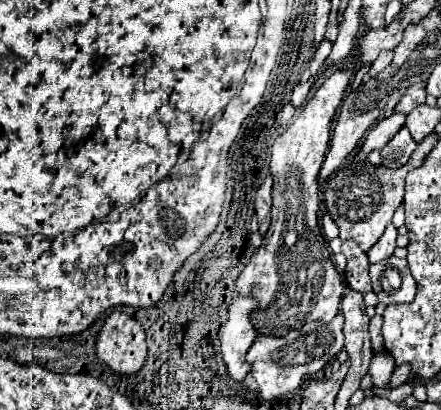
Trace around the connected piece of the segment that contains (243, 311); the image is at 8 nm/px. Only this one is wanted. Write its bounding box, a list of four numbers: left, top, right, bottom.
[220,296,256,382]

